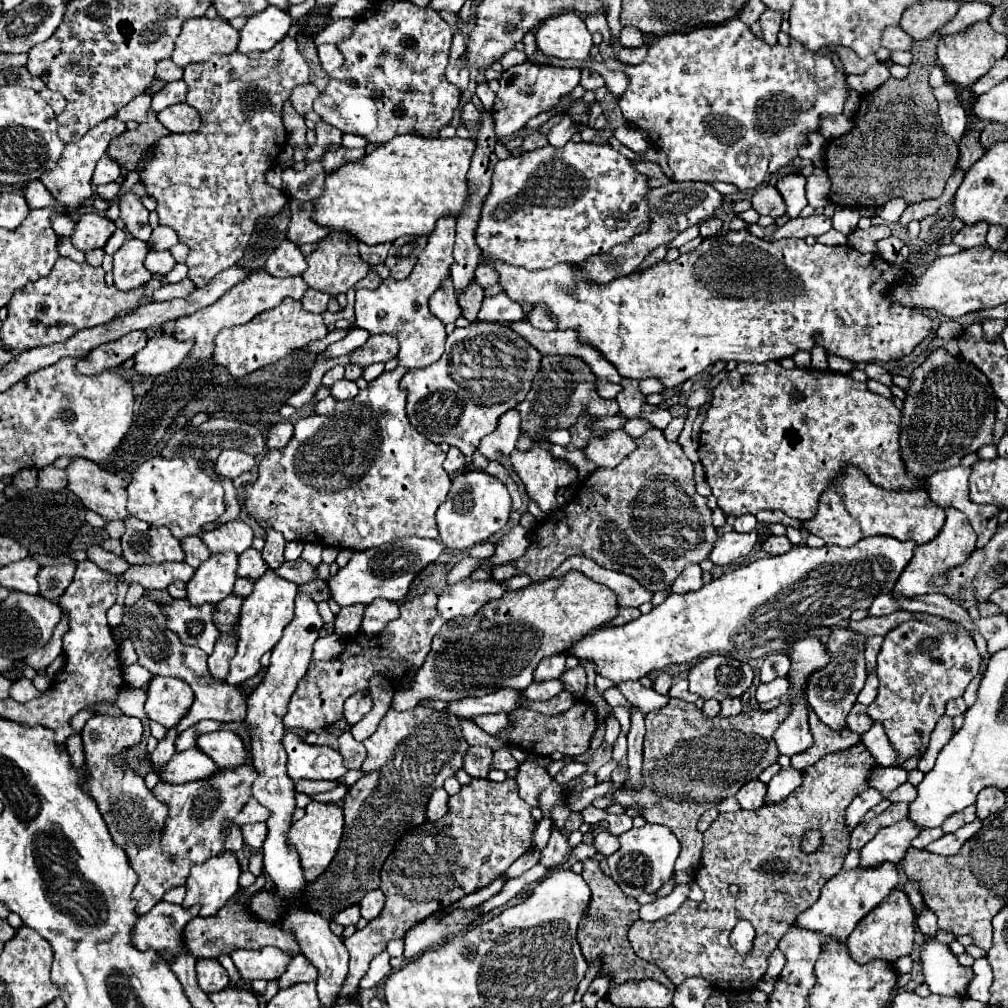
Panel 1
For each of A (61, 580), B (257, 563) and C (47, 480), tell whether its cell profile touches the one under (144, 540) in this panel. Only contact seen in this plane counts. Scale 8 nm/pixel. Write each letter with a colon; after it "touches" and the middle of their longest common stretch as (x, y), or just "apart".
A: apart
B: apart
C: apart

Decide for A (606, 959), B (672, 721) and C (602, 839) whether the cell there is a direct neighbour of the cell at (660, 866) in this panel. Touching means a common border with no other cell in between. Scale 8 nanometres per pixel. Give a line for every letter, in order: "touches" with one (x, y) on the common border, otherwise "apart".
A: touches (620, 887)
B: touches (676, 838)
C: touches (616, 849)

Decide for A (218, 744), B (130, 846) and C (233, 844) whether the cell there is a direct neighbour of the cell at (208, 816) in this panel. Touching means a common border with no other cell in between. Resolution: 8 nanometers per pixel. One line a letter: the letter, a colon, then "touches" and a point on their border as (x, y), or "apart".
A: touches (244, 750)
B: touches (161, 831)
C: touches (226, 836)

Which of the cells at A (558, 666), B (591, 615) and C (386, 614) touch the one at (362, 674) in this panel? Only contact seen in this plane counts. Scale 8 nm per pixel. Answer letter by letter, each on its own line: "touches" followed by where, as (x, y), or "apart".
A: apart
B: touches (430, 647)
C: touches (385, 626)

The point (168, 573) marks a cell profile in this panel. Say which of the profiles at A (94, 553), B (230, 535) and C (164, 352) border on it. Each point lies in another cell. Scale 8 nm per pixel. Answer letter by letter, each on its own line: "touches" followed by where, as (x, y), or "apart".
A: touches (122, 572)
B: apart
C: apart

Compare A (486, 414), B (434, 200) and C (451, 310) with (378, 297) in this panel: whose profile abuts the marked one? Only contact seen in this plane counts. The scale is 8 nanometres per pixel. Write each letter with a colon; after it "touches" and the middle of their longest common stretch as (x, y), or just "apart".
A: touches (435, 360)
B: touches (439, 220)
C: touches (430, 297)

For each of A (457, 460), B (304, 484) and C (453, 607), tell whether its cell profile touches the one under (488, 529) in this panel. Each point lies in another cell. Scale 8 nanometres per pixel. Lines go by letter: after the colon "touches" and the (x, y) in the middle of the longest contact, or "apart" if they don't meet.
A: touches (458, 472)
B: touches (439, 506)
C: apart

